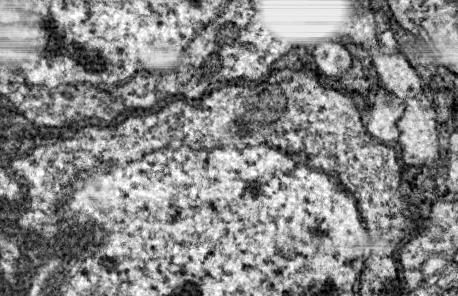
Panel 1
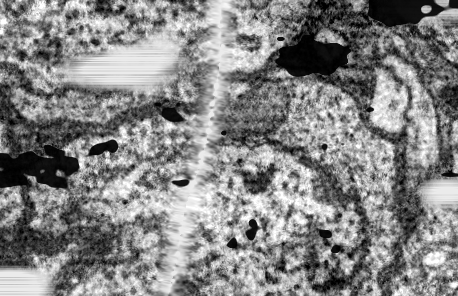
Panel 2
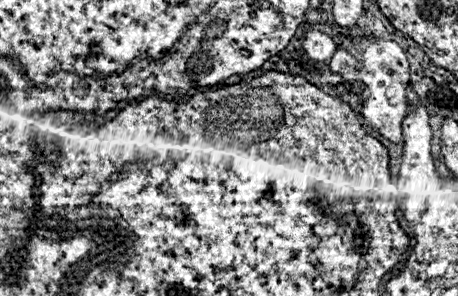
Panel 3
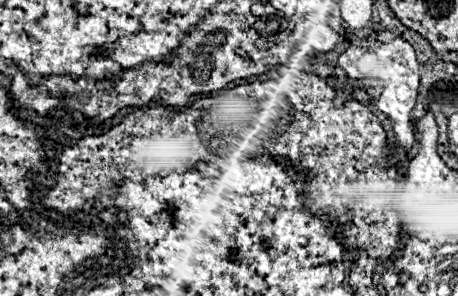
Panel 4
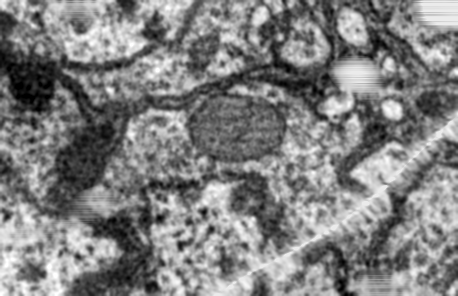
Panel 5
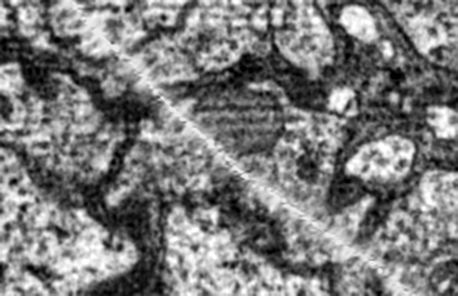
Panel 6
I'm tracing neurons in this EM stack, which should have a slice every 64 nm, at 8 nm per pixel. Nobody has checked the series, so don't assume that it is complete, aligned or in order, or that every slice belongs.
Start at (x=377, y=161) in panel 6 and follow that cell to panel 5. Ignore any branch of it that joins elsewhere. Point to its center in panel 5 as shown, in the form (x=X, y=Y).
(x=385, y=170)

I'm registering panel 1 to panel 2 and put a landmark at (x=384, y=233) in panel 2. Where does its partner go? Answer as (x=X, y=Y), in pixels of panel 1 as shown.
(x=383, y=240)

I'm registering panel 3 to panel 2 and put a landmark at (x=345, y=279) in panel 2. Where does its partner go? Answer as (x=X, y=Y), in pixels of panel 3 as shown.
(x=350, y=287)

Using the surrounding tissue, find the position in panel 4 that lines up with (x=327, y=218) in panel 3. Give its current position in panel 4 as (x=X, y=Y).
(x=324, y=211)

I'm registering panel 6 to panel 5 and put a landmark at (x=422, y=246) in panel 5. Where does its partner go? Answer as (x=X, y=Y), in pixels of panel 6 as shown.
(x=411, y=247)

